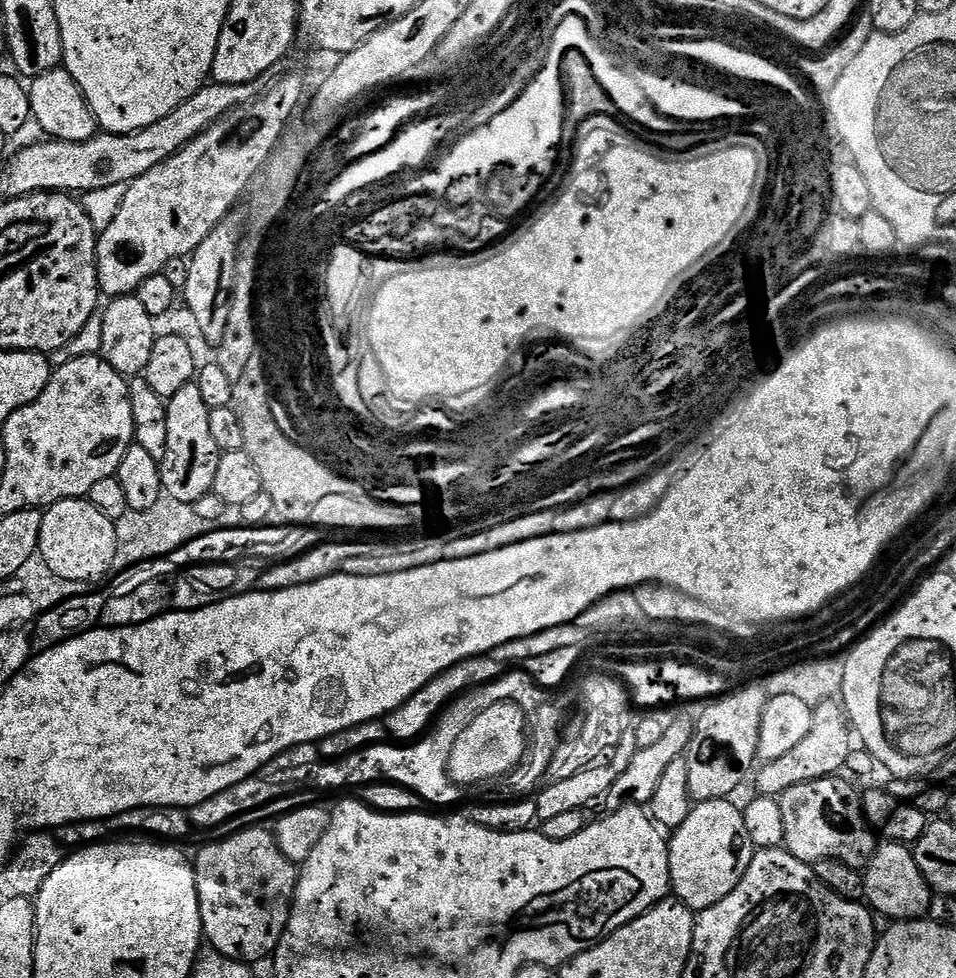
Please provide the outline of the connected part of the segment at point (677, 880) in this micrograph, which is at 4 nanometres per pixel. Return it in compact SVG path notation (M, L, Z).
M731 799L699 801L668 840L671 891L675 899L696 912L722 902L742 882L754 855L744 813L732 803Z

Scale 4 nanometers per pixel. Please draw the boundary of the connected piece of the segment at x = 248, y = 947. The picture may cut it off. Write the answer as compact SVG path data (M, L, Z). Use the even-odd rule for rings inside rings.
M244 828L241 832L236 832L233 836L228 836L225 840L216 840L213 844L208 844L197 856L194 856L194 867L196 870L196 885L198 886L198 906L202 914L202 926L204 927L204 940L209 944L211 951L221 952L226 958L239 960L241 962L253 962L252 960L264 960L273 955L280 944L282 934L286 930L286 922L290 918L292 909L292 899L296 893L296 877L298 875L297 865L293 864L290 857L278 846L275 835L264 828Z

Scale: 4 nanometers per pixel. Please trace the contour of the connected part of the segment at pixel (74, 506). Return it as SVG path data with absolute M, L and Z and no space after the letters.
M87 499L59 500L44 512L38 554L58 574L78 586L100 580L116 562L116 526Z

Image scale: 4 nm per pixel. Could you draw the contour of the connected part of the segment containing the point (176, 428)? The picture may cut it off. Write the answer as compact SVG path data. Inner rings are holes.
M194 382L182 386L182 390L178 390L178 394L171 396L166 403L166 456L159 462L160 486L170 498L194 504L212 492L222 451L210 434L210 410L202 398L202 390L198 390Z

